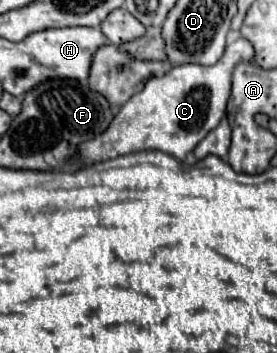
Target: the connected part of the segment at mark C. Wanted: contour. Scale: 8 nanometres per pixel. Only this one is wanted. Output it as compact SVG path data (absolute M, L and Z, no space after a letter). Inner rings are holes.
M245 38L231 42L225 56L213 66L183 64L159 78L149 78L145 88L129 98L103 134L79 146L77 160L93 164L141 150L159 150L183 160L225 116L225 104L231 92L231 72L239 62L253 62L253 46Z

